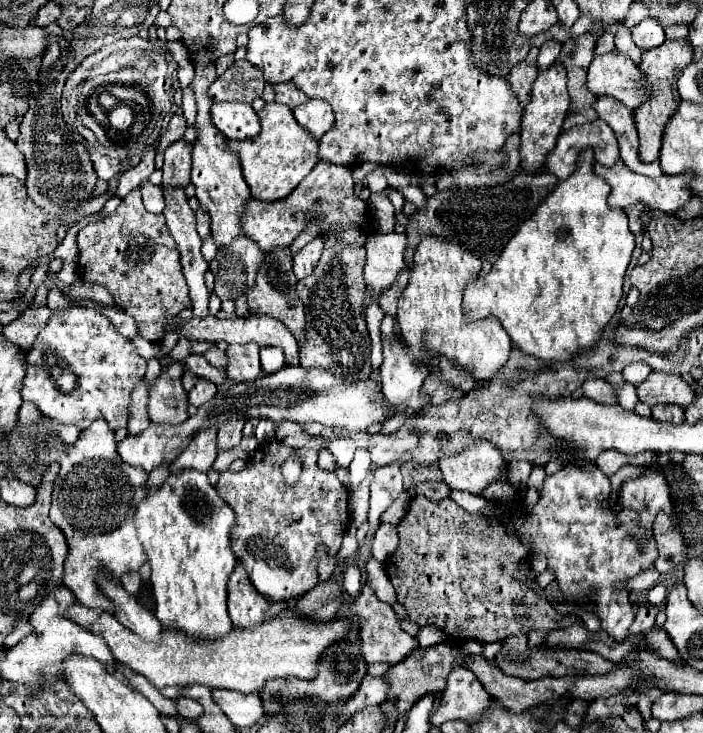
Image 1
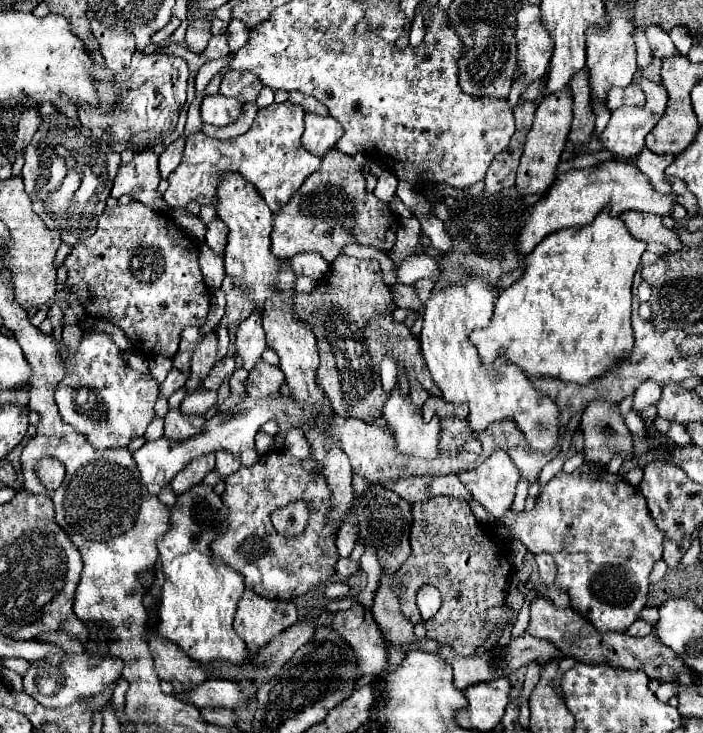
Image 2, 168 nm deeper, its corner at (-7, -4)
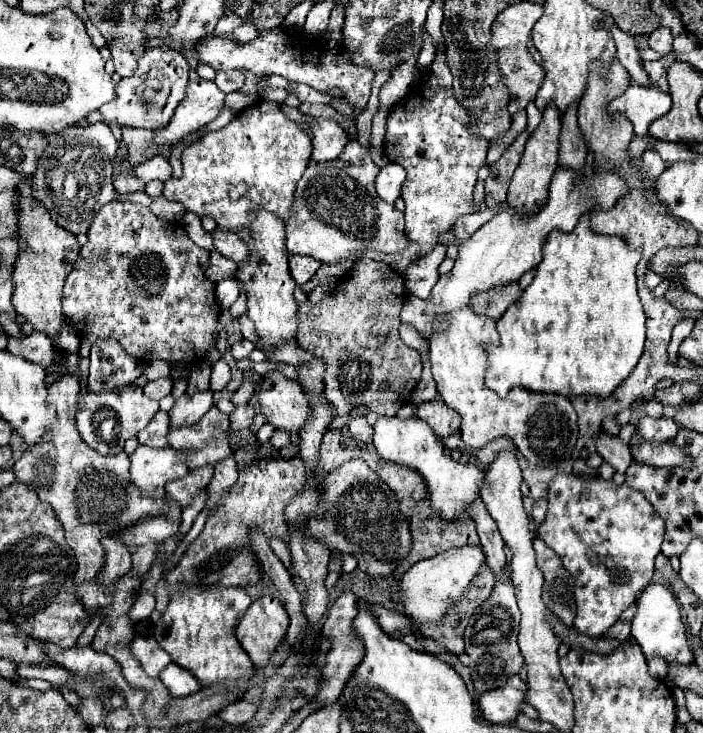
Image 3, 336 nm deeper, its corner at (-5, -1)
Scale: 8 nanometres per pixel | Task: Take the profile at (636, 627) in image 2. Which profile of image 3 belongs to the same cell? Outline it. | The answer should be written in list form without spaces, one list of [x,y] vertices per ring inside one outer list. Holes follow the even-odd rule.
[[[619,620],[617,624],[613,624],[607,632],[605,638],[617,638],[617,640],[627,640],[631,634],[631,624],[629,620]]]

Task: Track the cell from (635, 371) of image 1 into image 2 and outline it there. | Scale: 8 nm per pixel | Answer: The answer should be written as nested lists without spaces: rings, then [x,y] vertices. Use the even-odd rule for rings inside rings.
[[[645,381],[645,385],[641,385],[633,395],[633,411],[639,413],[649,405],[657,405],[659,397],[661,397],[661,387],[653,385],[653,381]]]

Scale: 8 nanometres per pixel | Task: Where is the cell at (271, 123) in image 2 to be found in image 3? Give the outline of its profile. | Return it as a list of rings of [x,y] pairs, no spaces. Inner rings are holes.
[[[257,100],[227,126],[185,148],[181,156],[183,174],[165,182],[163,196],[181,202],[197,216],[213,216],[217,226],[233,230],[247,240],[247,222],[257,206],[271,210],[281,220],[289,218],[293,192],[311,160],[311,152],[311,138],[287,118],[279,102]]]

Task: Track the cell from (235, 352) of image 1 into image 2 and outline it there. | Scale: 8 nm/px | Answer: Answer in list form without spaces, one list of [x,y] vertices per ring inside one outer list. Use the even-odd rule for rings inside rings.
[[[259,361],[253,371],[249,373],[247,381],[247,393],[253,399],[263,399],[263,397],[277,397],[281,393],[281,385],[285,383],[285,375],[279,367],[267,365],[265,361]]]

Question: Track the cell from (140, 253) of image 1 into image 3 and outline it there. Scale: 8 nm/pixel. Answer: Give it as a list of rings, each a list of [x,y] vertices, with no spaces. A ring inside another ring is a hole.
[[[135,202],[105,204],[89,232],[87,244],[79,250],[73,270],[63,286],[63,314],[89,342],[97,338],[115,338],[123,350],[139,360],[167,360],[167,362],[203,362],[219,316],[215,298],[215,284],[203,276],[209,264],[209,250],[191,242],[181,222],[167,222],[157,218],[147,206]]]

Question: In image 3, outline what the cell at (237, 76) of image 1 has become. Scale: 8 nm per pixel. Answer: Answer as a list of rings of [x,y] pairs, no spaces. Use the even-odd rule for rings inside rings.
[[[227,70],[227,72],[217,72],[215,84],[219,86],[219,90],[223,90],[225,94],[231,92],[239,92],[245,84],[245,74],[239,70]]]

